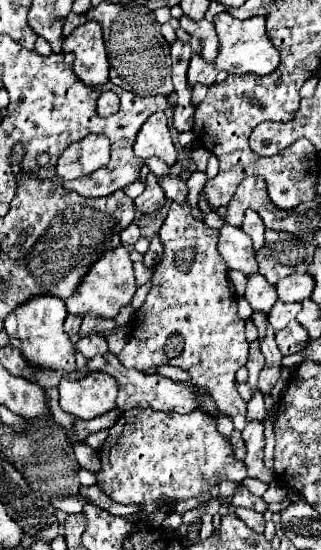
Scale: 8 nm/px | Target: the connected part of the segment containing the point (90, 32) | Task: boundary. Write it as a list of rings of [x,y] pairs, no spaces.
[[[86,22],[64,38],[64,52],[74,52],[74,72],[88,86],[108,82],[108,58],[102,40],[102,28],[96,22]]]

